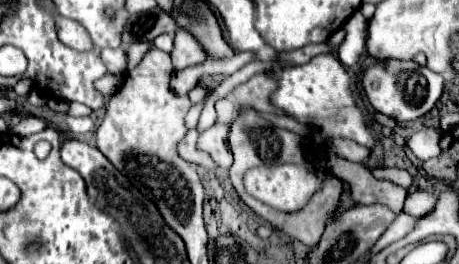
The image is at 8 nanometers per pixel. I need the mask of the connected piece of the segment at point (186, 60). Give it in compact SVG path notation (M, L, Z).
M178 29L176 37L174 37L174 51L172 51L172 63L174 69L186 69L190 65L198 65L206 59L206 51L204 47L200 47L200 43L196 43L194 35L188 35L188 31Z

